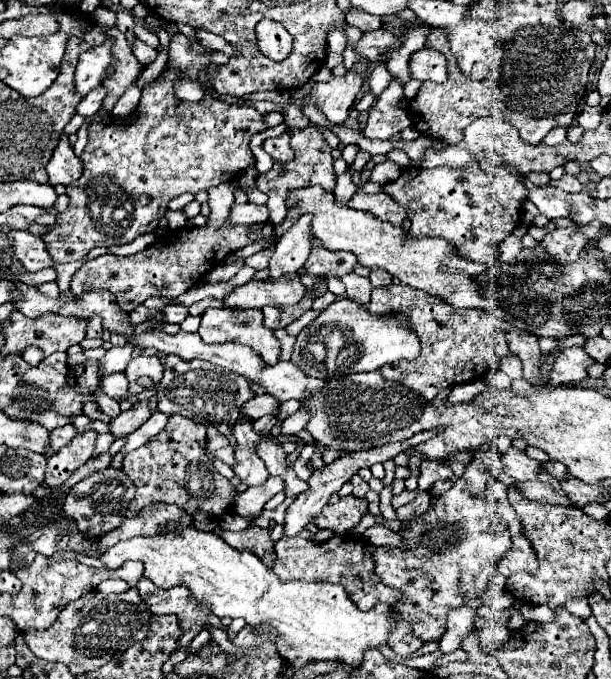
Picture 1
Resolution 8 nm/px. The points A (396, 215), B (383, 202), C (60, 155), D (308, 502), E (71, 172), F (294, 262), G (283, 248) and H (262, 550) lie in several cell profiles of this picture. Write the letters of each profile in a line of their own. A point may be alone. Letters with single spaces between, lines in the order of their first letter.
A B
C E
D
F G
H

